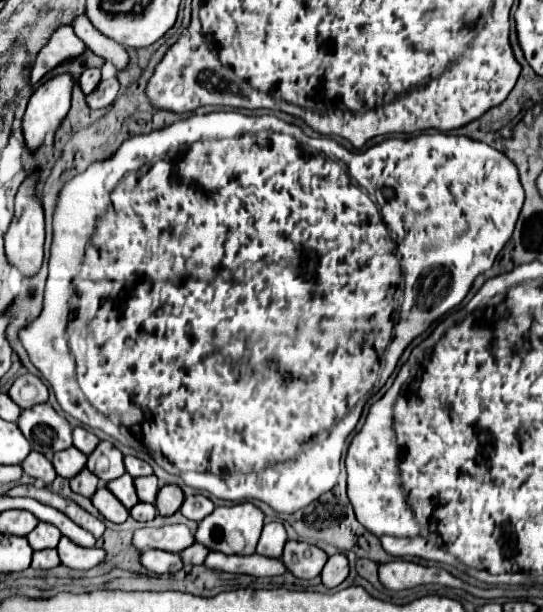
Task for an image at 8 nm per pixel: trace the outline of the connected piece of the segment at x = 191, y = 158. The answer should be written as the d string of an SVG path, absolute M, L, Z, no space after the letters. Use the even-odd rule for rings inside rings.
M236 110L191 115L177 121L177 125L147 135L133 135L111 159L93 163L85 173L79 173L65 183L53 217L53 245L43 311L33 323L21 329L21 343L27 349L31 363L51 383L55 397L67 415L91 429L101 429L135 451L145 447L157 465L165 459L181 473L199 473L191 475L193 481L197 481L195 485L203 483L195 489L205 489L225 501L259 499L277 513L295 513L333 489L341 471L339 462L341 465L343 453L348 448L347 437L355 429L366 402L386 383L409 343L425 333L431 323L457 307L469 293L475 277L491 269L495 257L515 229L525 193L513 161L497 149L461 135L421 133L413 139L387 139L365 153L353 153L333 139L309 139L293 125L291 129L287 123L287 129L281 127L283 121L273 115L253 117ZM177 127L191 127L189 135L183 135L179 141L175 135L173 139L169 135L167 141L167 129L171 133ZM369 193L377 197L381 211L373 205Z

